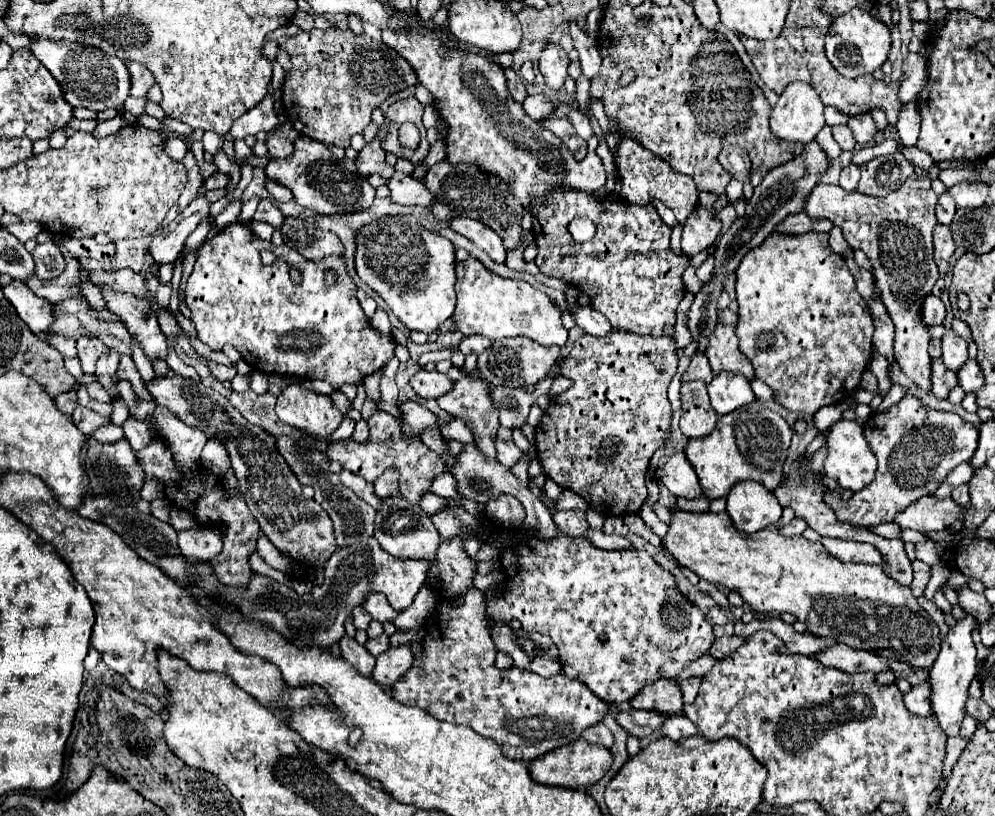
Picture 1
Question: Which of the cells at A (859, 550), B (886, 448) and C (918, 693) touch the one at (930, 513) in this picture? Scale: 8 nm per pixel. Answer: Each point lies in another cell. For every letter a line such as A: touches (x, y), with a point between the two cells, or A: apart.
A: apart
B: touches (910, 504)
C: apart

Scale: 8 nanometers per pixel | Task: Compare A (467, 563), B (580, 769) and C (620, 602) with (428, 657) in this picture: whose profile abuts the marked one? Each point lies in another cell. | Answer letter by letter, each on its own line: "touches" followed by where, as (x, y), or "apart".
A: touches (458, 594)
B: touches (553, 749)
C: touches (587, 687)

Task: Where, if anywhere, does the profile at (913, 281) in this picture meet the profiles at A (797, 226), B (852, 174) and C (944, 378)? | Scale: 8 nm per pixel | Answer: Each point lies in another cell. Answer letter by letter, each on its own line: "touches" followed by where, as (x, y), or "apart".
A: touches (820, 218)
B: touches (845, 190)
C: touches (929, 376)

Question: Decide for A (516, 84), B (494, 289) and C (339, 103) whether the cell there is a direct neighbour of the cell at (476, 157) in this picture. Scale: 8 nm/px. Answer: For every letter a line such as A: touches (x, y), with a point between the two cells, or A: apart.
A: touches (508, 89)
B: apart
C: touches (403, 58)

